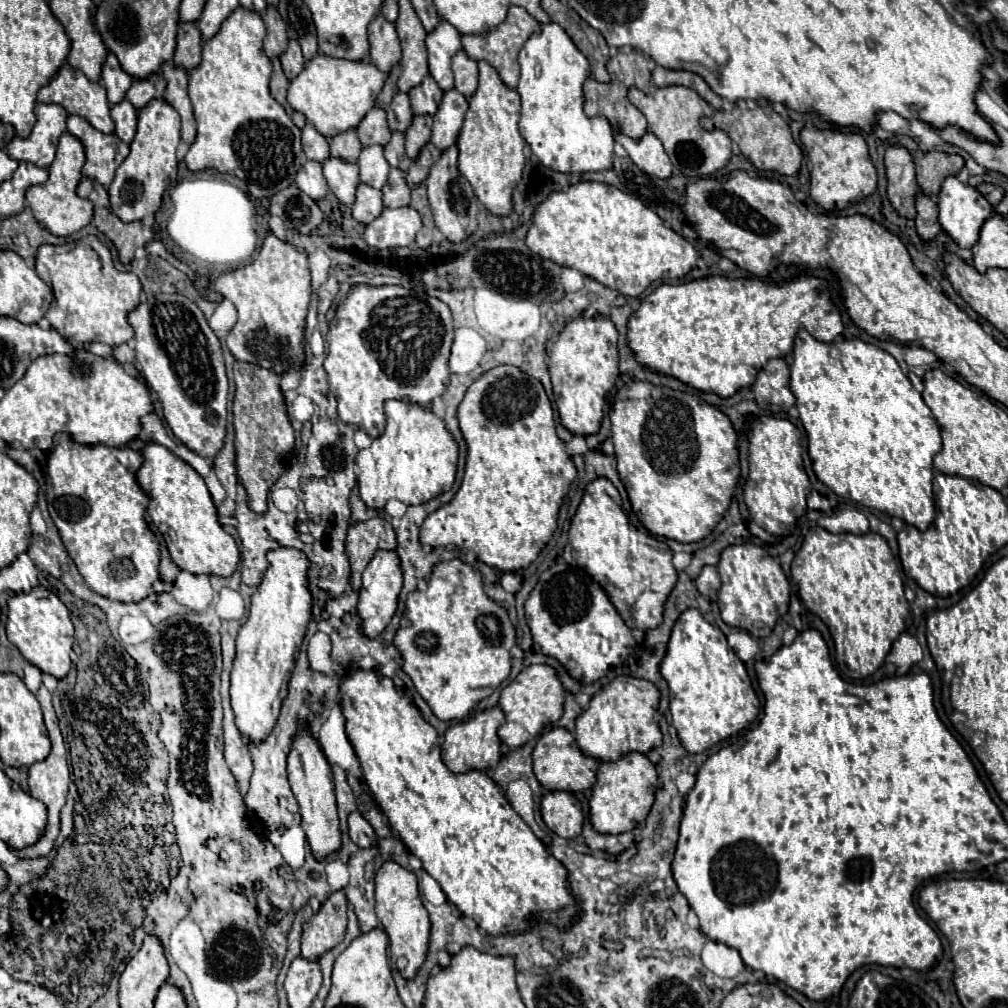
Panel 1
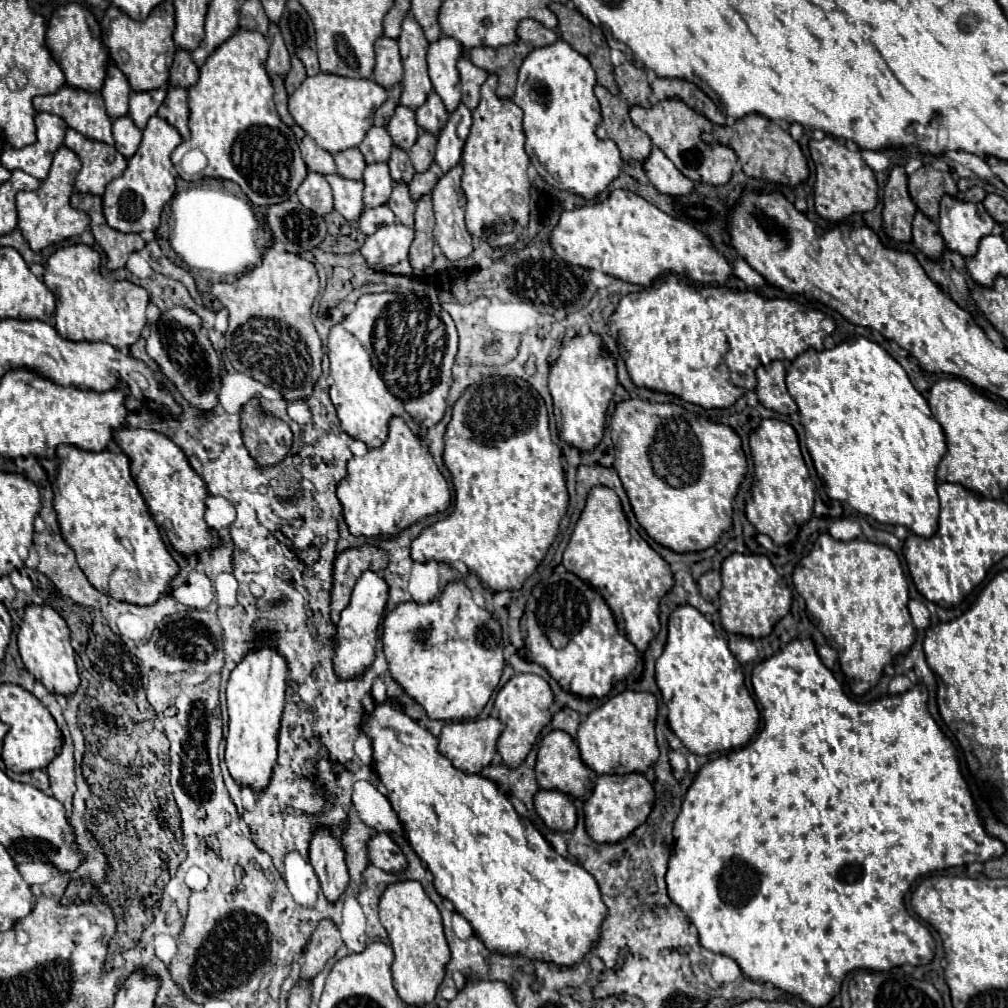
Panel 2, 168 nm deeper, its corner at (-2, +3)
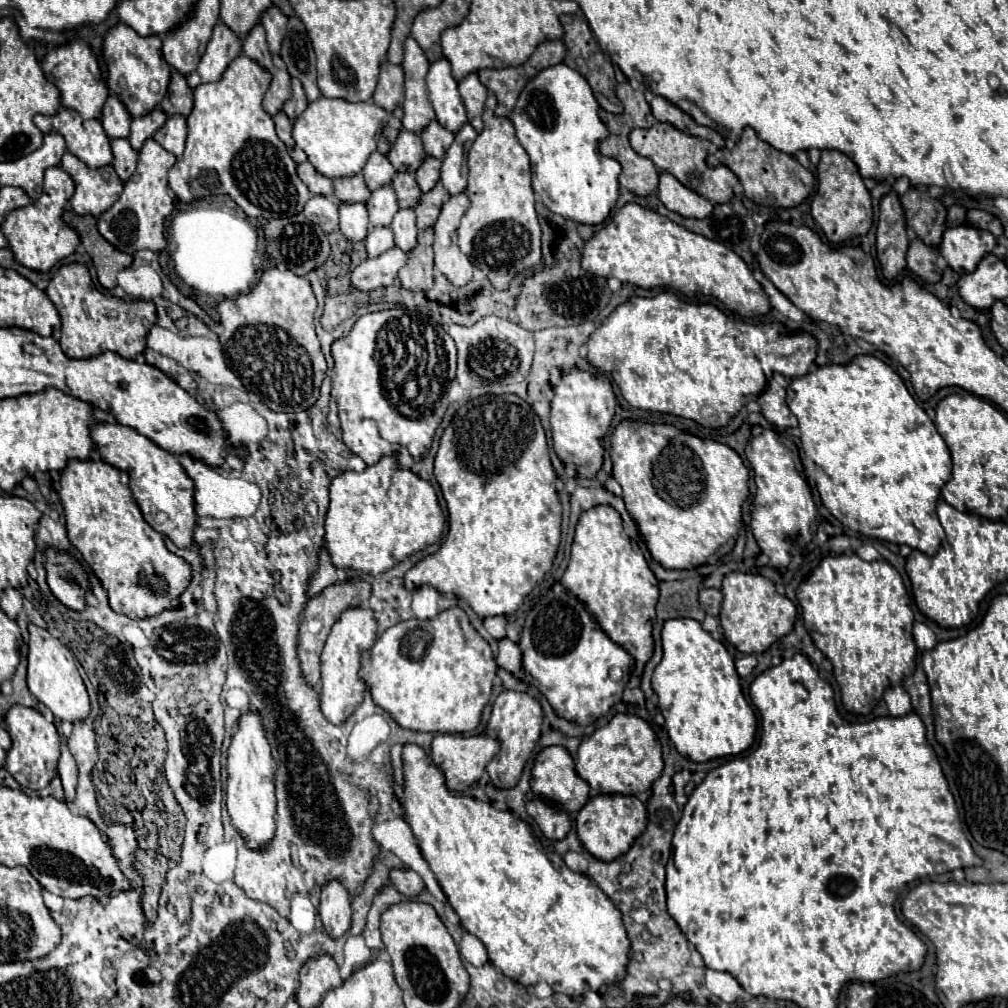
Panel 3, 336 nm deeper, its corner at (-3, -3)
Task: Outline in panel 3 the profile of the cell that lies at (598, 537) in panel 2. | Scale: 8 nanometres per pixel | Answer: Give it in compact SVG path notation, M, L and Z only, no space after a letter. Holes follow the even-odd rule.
M597 505L579 517L571 559L561 585L593 613L601 629L637 661L637 677L653 655L653 619L659 599L659 581L649 569L636 541L623 531L623 521L611 505Z

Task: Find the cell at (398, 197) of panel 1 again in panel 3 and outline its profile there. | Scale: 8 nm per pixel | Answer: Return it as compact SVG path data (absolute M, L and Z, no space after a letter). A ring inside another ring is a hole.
M399 209L393 217L391 229L395 233L395 245L409 253L417 245L417 225L413 209Z

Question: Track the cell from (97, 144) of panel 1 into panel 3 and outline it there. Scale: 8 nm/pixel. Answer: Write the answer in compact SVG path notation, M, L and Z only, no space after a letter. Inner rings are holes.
M65 151L61 167L75 181L75 195L71 197L71 205L77 215L99 217L117 201L119 193L123 191L123 181L119 181L113 165L89 169L79 157Z

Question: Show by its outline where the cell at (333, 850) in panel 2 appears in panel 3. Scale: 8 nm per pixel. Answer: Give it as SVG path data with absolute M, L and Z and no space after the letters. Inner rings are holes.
M329 879L321 887L319 917L323 921L325 931L331 937L341 937L351 927L351 901L349 901L349 893L335 879Z

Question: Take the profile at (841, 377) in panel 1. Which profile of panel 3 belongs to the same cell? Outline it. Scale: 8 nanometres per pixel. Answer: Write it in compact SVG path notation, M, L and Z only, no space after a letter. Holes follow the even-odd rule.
M857 355L847 365L831 363L831 365L825 365L825 367L817 367L817 369L809 371L803 377L791 379L789 389L787 389L787 403L789 403L791 413L797 417L799 429L801 429L801 441L798 438L793 438L793 442L799 448L805 476L807 481L815 481L816 488L819 489L819 495L821 495L821 501L831 511L831 515L837 517L845 527L849 527L853 531L859 531L859 533L863 533L867 537L885 539L885 541L899 543L899 545L905 543L905 545L913 547L913 549L919 549L919 551L923 551L927 555L935 555L939 543L943 541L943 527L941 527L941 523L937 519L935 507L937 507L937 499L941 495L941 487L951 477L951 455L949 455L949 449L947 449L943 437L939 435L935 423L927 417L927 413L911 397L911 393L907 391L903 379L889 365L885 365L881 359L877 359L873 355Z

